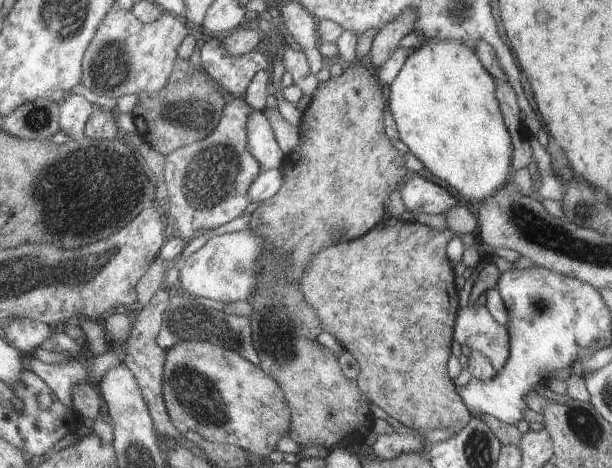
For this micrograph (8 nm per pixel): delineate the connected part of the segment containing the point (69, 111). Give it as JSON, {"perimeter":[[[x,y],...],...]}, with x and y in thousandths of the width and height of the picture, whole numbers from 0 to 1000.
{"perimeter":[[[127,201],[111,205],[98,226],[101,226],[101,244],[98,244],[101,278],[98,282],[108,282],[118,299],[127,299],[141,282],[157,226]]]}

